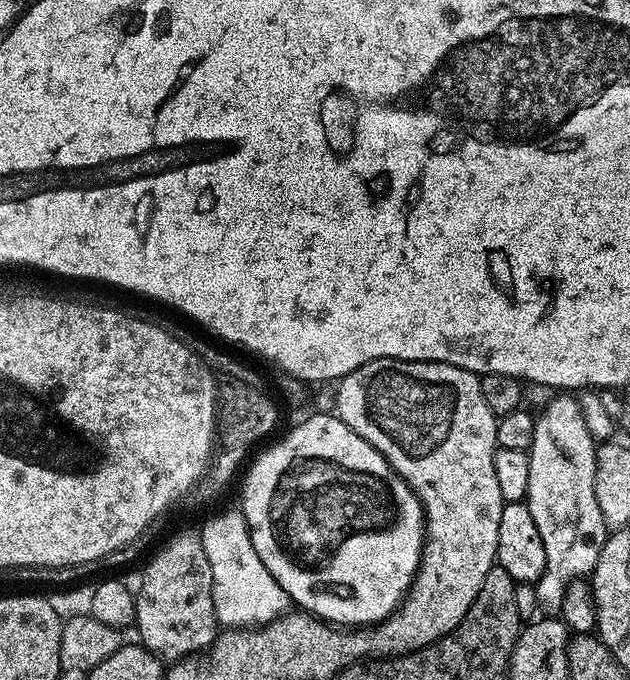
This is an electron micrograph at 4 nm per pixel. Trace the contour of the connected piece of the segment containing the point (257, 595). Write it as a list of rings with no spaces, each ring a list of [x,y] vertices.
[[[239,507],[228,508],[225,512],[210,517],[205,522],[204,528],[199,529],[199,533],[202,538],[202,546],[206,550],[206,558],[210,558],[214,610],[216,619],[221,625],[259,626],[289,611],[290,601],[286,590],[282,590],[282,586],[278,586],[278,582],[274,582],[274,574],[270,574],[270,570],[266,570],[266,566],[262,566],[262,558],[258,558],[258,550],[254,550],[254,542],[248,533],[248,523]]]

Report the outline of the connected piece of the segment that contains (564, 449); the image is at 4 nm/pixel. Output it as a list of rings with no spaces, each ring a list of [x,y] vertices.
[[[568,394],[559,395],[560,398],[554,399],[544,410],[536,416],[536,429],[534,430],[534,442],[528,452],[528,461],[530,462],[530,486],[528,487],[528,495],[526,503],[530,510],[534,522],[538,526],[538,534],[542,534],[542,546],[546,546],[546,570],[540,575],[539,580],[535,581],[536,593],[538,594],[538,602],[540,603],[539,611],[544,614],[559,613],[562,606],[562,594],[568,589],[568,583],[571,580],[587,577],[594,570],[594,566],[598,562],[598,554],[602,554],[602,546],[607,542],[610,529],[604,524],[602,510],[598,506],[598,498],[595,497],[595,466],[597,441],[592,439],[588,427],[584,422],[584,416],[581,414],[579,401]]]

